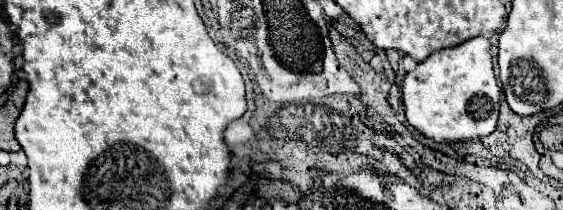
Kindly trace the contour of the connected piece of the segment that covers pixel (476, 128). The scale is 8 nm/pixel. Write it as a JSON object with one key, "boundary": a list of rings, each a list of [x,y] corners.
{"boundary":[[[486,36],[444,48],[420,62],[402,80],[406,120],[434,142],[474,140],[494,132],[498,122],[498,84],[492,68],[492,48]]]}

